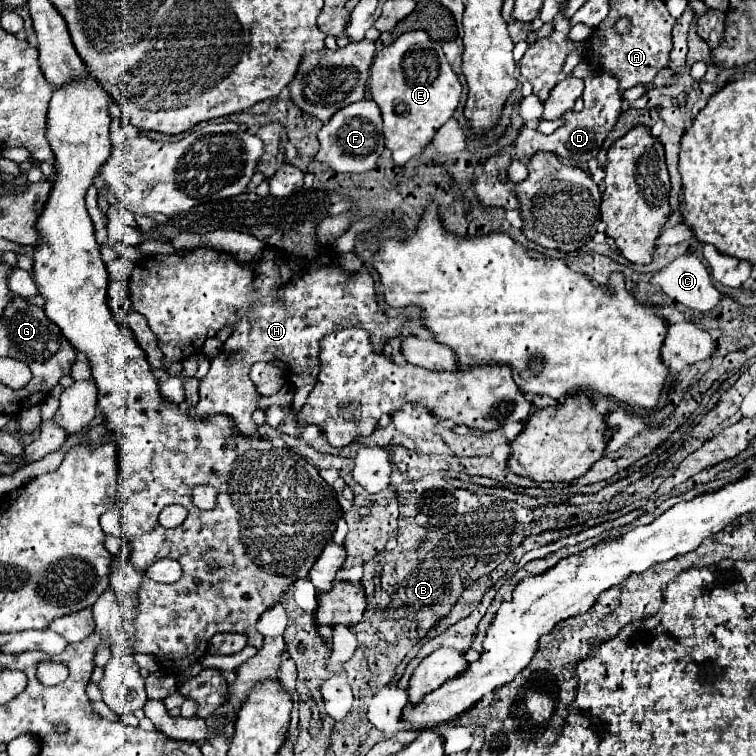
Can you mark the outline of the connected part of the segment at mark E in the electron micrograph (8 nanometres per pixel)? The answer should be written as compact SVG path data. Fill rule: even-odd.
M412 30L384 46L370 66L370 92L384 120L386 148L392 150L392 160L404 166L410 158L422 154L434 134L454 114L460 102L460 80L452 72L442 46L426 32Z

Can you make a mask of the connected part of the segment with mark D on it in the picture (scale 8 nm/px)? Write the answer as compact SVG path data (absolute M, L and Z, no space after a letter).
M594 72L592 76L584 78L584 82L586 82L586 88L582 94L584 110L582 112L574 112L574 110L564 112L562 114L564 124L550 136L542 136L540 132L536 132L524 124L518 130L518 138L512 148L512 154L516 160L520 160L522 164L528 164L528 160L538 150L548 150L548 152L552 152L564 160L570 160L574 164L584 164L590 158L596 158L602 142L606 140L606 136L614 128L614 124L622 112L622 108L620 108L622 106L622 92L620 92L620 82L616 80L616 76L612 76L608 72Z

